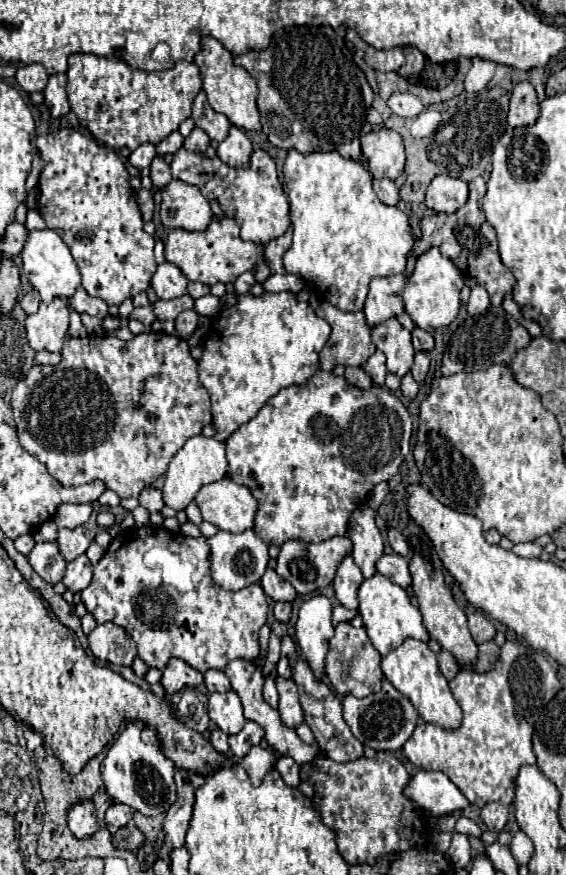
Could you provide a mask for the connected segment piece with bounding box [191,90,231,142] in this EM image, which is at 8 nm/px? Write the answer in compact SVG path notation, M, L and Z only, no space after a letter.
M203 90L197 94L197 98L193 102L193 116L191 118L197 128L205 130L209 134L209 138L217 140L217 142L223 142L227 138L229 128L231 128L231 122L223 114L213 112Z

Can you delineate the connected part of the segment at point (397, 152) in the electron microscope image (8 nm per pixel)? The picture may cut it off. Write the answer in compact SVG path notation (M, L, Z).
M375 130L361 138L361 152L367 160L367 168L373 178L397 180L403 174L405 152L403 140L393 130Z

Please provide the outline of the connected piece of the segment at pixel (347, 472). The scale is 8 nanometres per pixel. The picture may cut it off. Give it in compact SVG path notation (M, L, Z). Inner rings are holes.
M319 368L307 384L283 388L271 398L269 406L261 408L255 418L239 426L227 438L227 476L237 484L247 486L259 500L255 534L265 544L281 546L291 538L323 542L333 536L345 536L351 512L367 500L369 492L379 482L391 480L397 474L401 462L411 452L411 430L411 416L399 396L383 386L361 390L349 384L345 376L335 376L333 372Z

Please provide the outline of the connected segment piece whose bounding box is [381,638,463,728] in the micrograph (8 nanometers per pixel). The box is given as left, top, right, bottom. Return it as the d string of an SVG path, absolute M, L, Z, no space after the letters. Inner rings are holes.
M407 638L399 648L391 650L387 656L383 656L381 668L383 668L385 678L403 696L407 696L411 700L411 704L417 708L417 712L421 714L421 718L425 722L433 722L433 724L439 724L443 728L457 728L459 726L459 722L463 718L461 708L459 708L457 700L453 698L445 676L439 672L437 656L429 650L429 646L425 642Z

